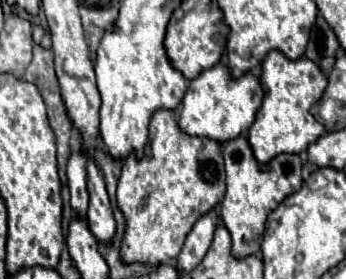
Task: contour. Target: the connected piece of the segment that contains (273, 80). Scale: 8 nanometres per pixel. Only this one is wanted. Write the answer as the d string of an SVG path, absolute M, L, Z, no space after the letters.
M270 51L262 63L260 79L264 101L248 129L248 141L260 163L268 163L278 153L300 153L324 135L324 127L310 115L310 107L320 99L328 85L328 77L316 63L304 57L292 61L280 51Z

